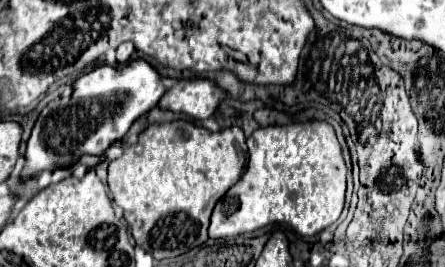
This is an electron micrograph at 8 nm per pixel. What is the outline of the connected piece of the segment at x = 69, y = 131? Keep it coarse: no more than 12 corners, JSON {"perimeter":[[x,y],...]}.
{"perimeter":[[144,59],[46,105],[22,179],[102,155],[166,93]]}

